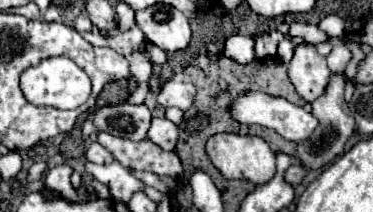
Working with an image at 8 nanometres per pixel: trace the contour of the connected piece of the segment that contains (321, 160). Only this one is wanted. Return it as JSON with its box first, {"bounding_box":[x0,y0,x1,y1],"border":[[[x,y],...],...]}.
{"bounding_box":[297,72,355,170],"border":[[[335,72],[329,78],[329,86],[325,88],[325,94],[313,102],[313,116],[319,120],[317,132],[311,134],[309,142],[301,142],[297,146],[299,162],[303,166],[307,166],[309,170],[319,170],[319,168],[331,164],[335,160],[335,156],[341,154],[347,138],[355,130],[355,120],[353,120],[353,116],[351,116],[351,112],[349,112],[349,108],[347,108],[347,104],[343,100],[343,88],[345,88],[345,74]]]}

